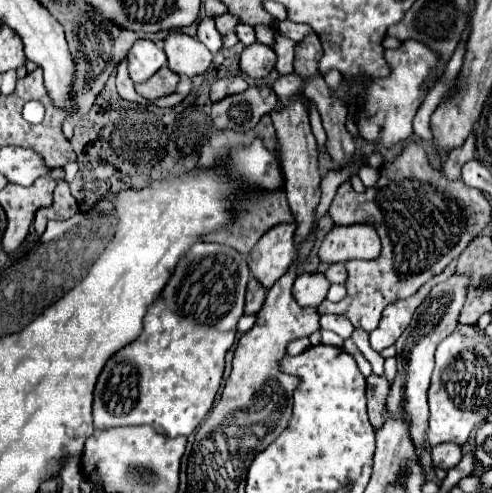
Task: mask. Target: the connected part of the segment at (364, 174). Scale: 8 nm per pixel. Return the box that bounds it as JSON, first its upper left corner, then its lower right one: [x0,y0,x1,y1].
[357,165,380,188]

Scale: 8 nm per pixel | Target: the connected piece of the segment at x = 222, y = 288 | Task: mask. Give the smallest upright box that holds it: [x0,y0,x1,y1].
[94,243,250,437]

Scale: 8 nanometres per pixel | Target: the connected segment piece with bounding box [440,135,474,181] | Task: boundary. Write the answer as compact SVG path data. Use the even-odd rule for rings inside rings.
M470 135L462 147L454 149L448 155L448 159L442 163L440 171L450 181L458 181L458 179L462 179L462 165L468 163L470 159L474 159L474 135Z

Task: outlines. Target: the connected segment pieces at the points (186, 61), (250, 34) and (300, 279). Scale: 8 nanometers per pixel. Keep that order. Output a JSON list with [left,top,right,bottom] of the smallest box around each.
[[162,31,212,75],[236,25,256,45],[292,273,330,307]]

